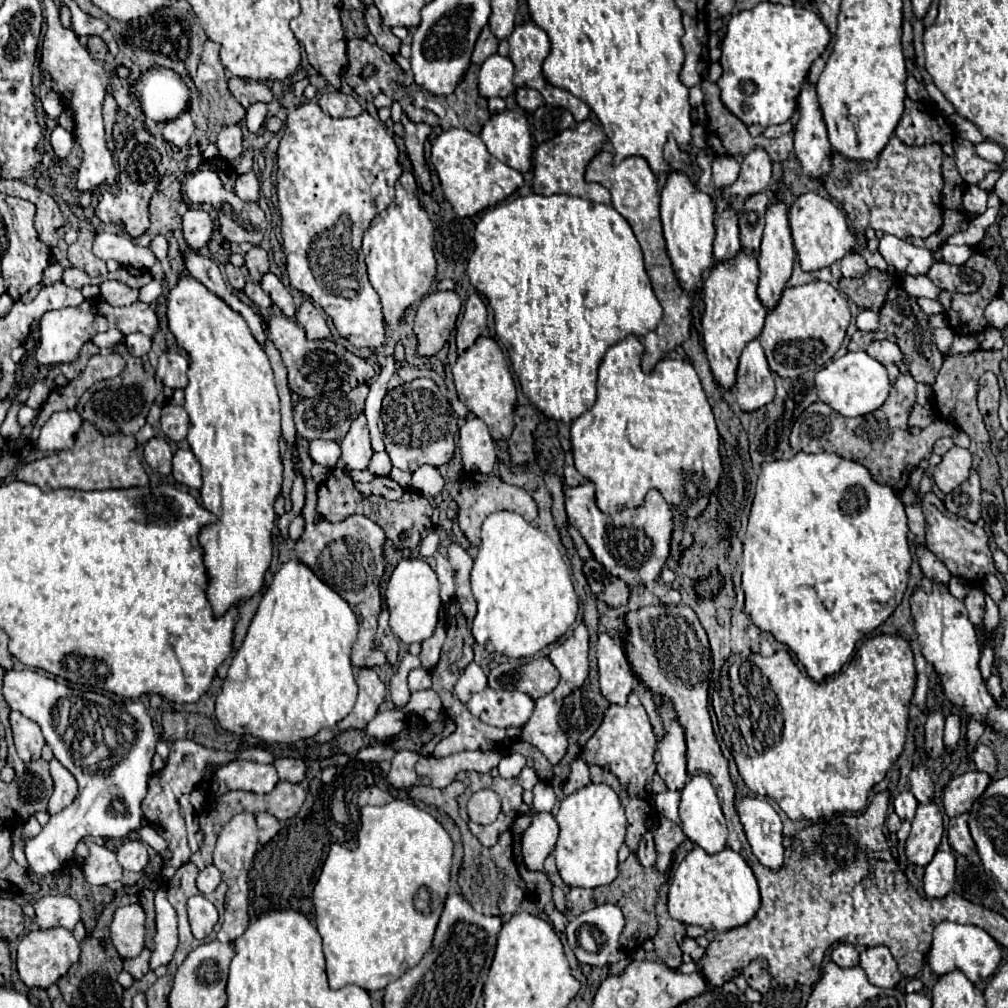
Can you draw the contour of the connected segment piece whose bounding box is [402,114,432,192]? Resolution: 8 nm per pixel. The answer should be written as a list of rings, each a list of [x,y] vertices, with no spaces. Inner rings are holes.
[[[402,114],[402,124],[404,124],[404,142],[406,142],[406,150],[408,150],[408,158],[414,166],[414,176],[418,176],[418,182],[422,186],[424,192],[432,190],[432,182],[430,182],[430,170],[426,166],[424,160],[424,142],[430,134],[430,126],[428,124],[416,124],[412,120],[408,120],[406,114]]]

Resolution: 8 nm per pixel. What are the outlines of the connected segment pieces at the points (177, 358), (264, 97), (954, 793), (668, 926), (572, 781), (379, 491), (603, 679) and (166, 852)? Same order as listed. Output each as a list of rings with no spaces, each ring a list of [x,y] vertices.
[[[164,352],[164,354],[160,354],[156,374],[162,378],[164,386],[186,388],[188,368],[190,368],[190,360],[186,356],[182,356],[178,352]]]
[[[232,76],[228,86],[230,86],[230,92],[234,94],[234,98],[244,108],[248,108],[254,102],[270,102],[274,98],[270,86],[264,82],[258,82],[258,80],[244,80],[244,78]]]
[[[966,772],[958,778],[954,778],[946,792],[944,792],[944,812],[948,818],[956,818],[962,812],[968,812],[972,804],[978,800],[978,796],[986,790],[990,784],[990,776],[984,772]]]
[[[662,888],[658,904],[656,904],[656,914],[658,914],[658,934],[652,938],[654,950],[658,958],[670,966],[670,968],[680,968],[682,962],[682,950],[680,944],[686,938],[686,926],[674,918],[670,918],[666,910],[666,888]]]
[[[578,756],[578,758],[574,758],[572,764],[570,764],[570,776],[568,776],[568,780],[564,782],[562,790],[564,790],[564,794],[572,794],[572,792],[576,792],[578,788],[582,788],[582,786],[586,786],[586,784],[590,784],[588,764],[582,760],[582,756]]]
[[[376,478],[376,480],[372,480],[370,484],[356,484],[354,488],[358,488],[358,492],[362,492],[362,496],[382,496],[382,498],[386,498],[386,500],[398,500],[402,494],[404,494],[404,490],[394,482],[394,480],[390,480],[390,478]]]
[[[600,632],[596,652],[602,694],[614,704],[626,704],[626,698],[632,692],[634,672],[624,652],[624,646],[606,632]]]
[[[146,826],[146,828],[140,828],[138,830],[142,842],[146,842],[156,854],[160,854],[160,858],[166,862],[170,860],[170,848],[166,848],[166,840],[162,840],[162,836],[158,836],[158,832],[154,832],[154,828]]]

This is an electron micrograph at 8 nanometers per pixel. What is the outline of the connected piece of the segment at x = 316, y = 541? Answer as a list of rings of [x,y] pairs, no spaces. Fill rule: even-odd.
[[[298,436],[296,444],[294,444],[294,456],[296,456],[298,470],[300,470],[304,484],[306,484],[306,504],[302,510],[302,516],[306,520],[306,528],[300,536],[300,540],[296,542],[294,550],[296,550],[298,558],[306,566],[310,566],[322,582],[326,582],[332,590],[336,590],[350,604],[350,608],[356,612],[358,624],[360,624],[360,634],[358,634],[358,640],[352,648],[352,664],[358,668],[382,666],[382,664],[386,664],[386,656],[382,652],[374,650],[372,642],[374,642],[374,634],[376,634],[376,620],[378,620],[378,614],[382,610],[380,580],[382,580],[384,570],[386,570],[386,560],[384,560],[386,534],[378,524],[374,524],[366,516],[354,514],[338,524],[316,518],[318,484],[314,482],[312,472],[310,472],[314,462],[310,460],[308,446],[310,446],[308,440],[302,440]]]

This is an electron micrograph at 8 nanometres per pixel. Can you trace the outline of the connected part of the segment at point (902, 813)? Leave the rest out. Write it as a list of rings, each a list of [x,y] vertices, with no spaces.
[[[900,792],[894,798],[892,806],[894,806],[894,812],[900,816],[900,820],[912,820],[918,808],[918,800],[910,792]]]

